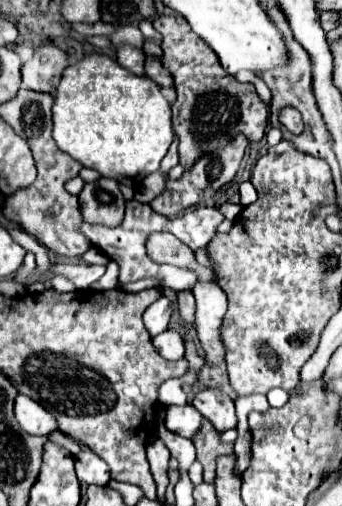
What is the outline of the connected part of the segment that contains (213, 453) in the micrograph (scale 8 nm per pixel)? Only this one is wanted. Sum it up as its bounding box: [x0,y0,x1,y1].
[193,421,233,483]

